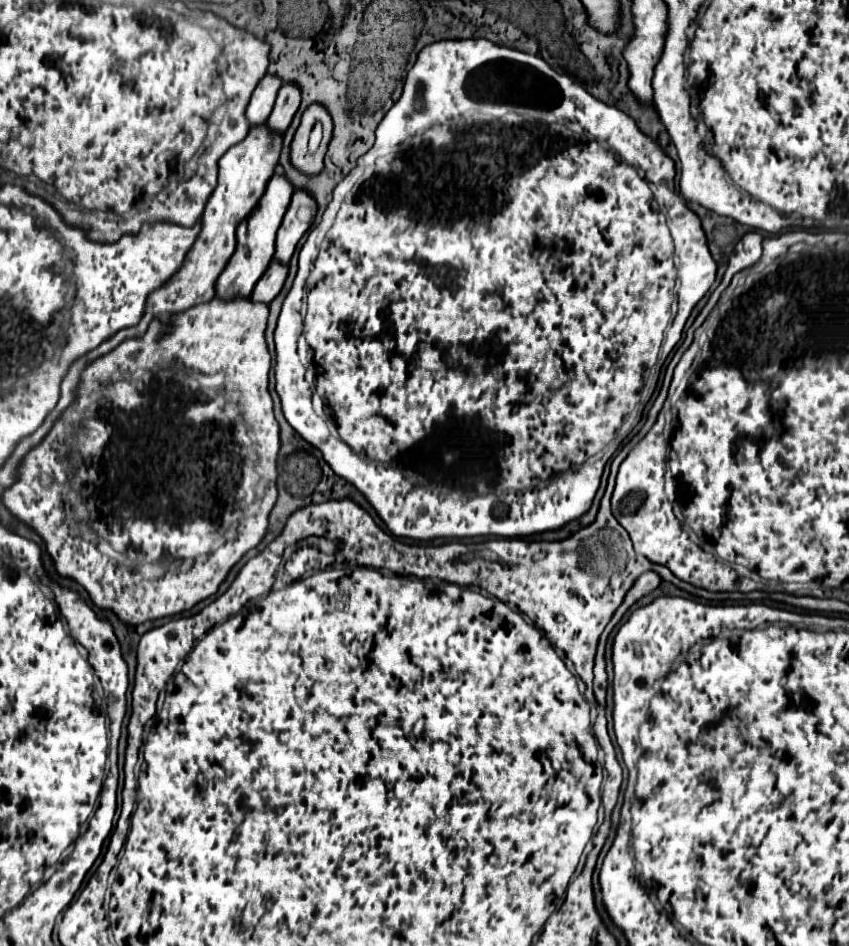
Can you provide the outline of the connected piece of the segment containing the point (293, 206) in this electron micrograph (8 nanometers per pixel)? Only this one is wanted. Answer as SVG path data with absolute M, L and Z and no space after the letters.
M296 190L290 202L290 208L282 220L282 226L278 230L276 238L276 252L274 260L280 264L288 264L298 240L304 236L304 232L310 228L312 220L316 216L316 202L312 196L308 196L302 190Z

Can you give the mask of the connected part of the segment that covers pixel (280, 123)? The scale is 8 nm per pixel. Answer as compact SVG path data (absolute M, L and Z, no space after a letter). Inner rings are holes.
M288 82L280 88L278 92L278 98L276 98L276 104L274 104L274 110L270 114L270 118L266 120L266 128L272 132L272 134L284 134L286 128L290 126L296 110L300 106L300 90L294 82Z

